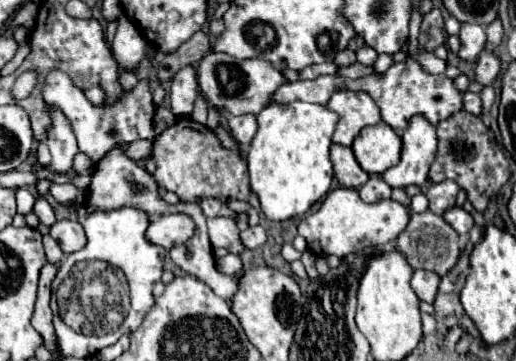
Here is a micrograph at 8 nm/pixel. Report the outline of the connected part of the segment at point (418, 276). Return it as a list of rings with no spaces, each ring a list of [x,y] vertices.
[[[415,270],[413,278],[411,278],[411,288],[415,290],[415,294],[433,304],[435,296],[437,296],[437,286],[439,286],[439,276],[433,274],[433,272],[427,272],[427,270]]]

